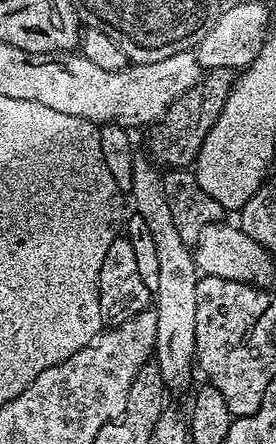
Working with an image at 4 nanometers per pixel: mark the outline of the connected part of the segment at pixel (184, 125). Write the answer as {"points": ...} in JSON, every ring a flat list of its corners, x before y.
{"points":[[232,68,208,69,201,83,187,90,187,94,180,96,161,115,160,120,148,129,150,152,148,155,162,169,185,170,196,161,207,134,211,134,211,126,215,126,219,114,223,114,223,106,231,94,234,79,235,72]]}

